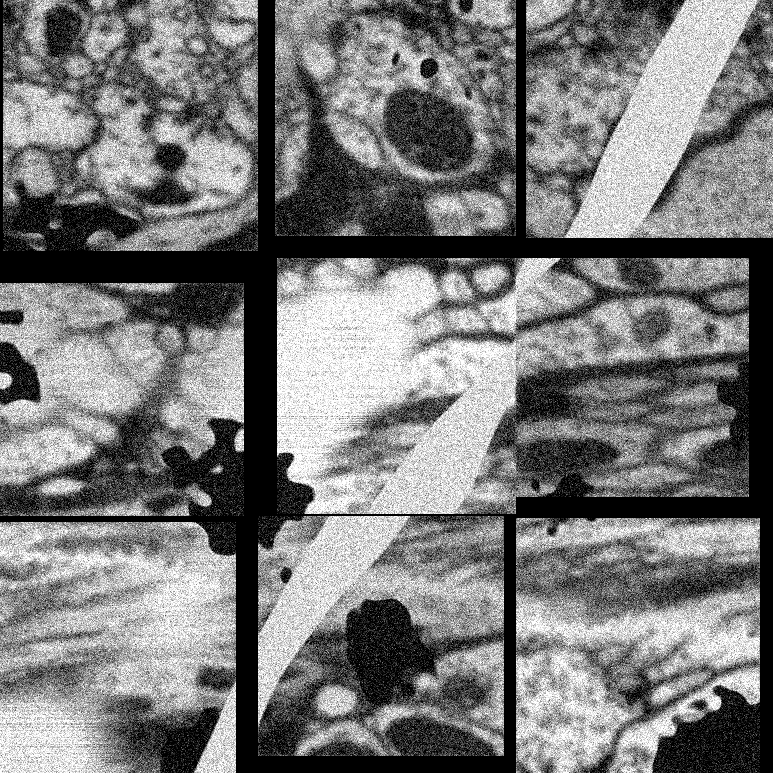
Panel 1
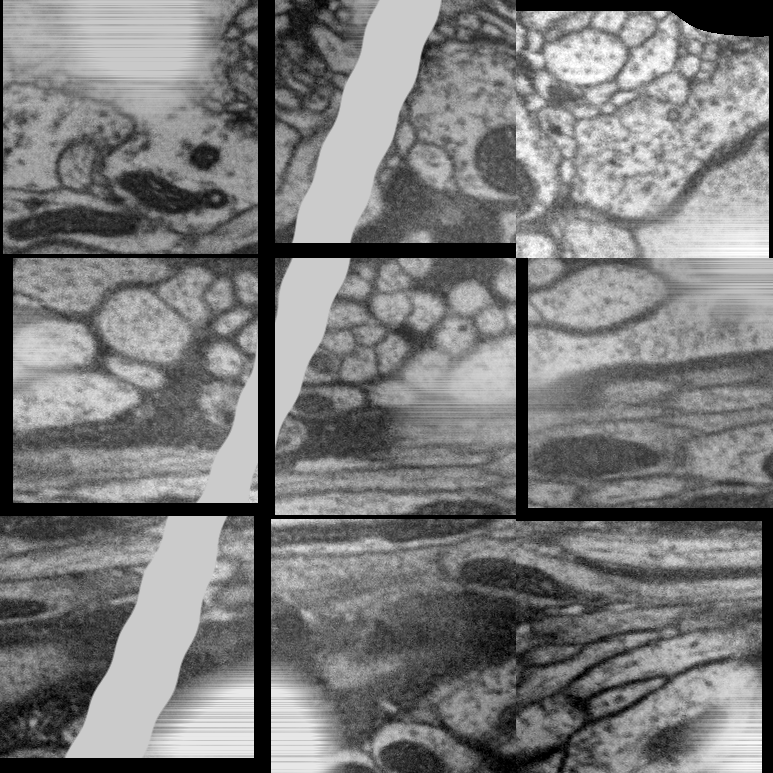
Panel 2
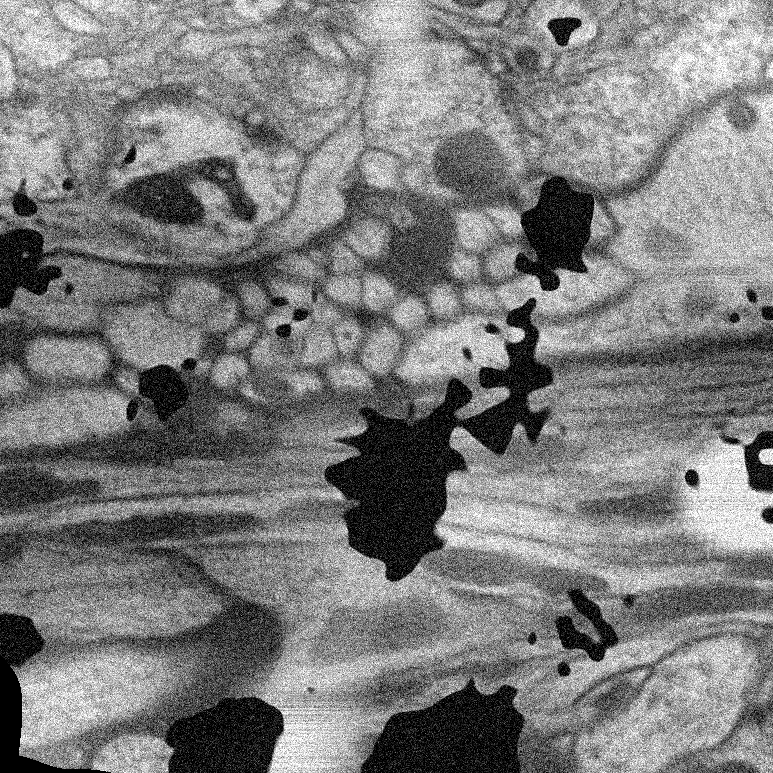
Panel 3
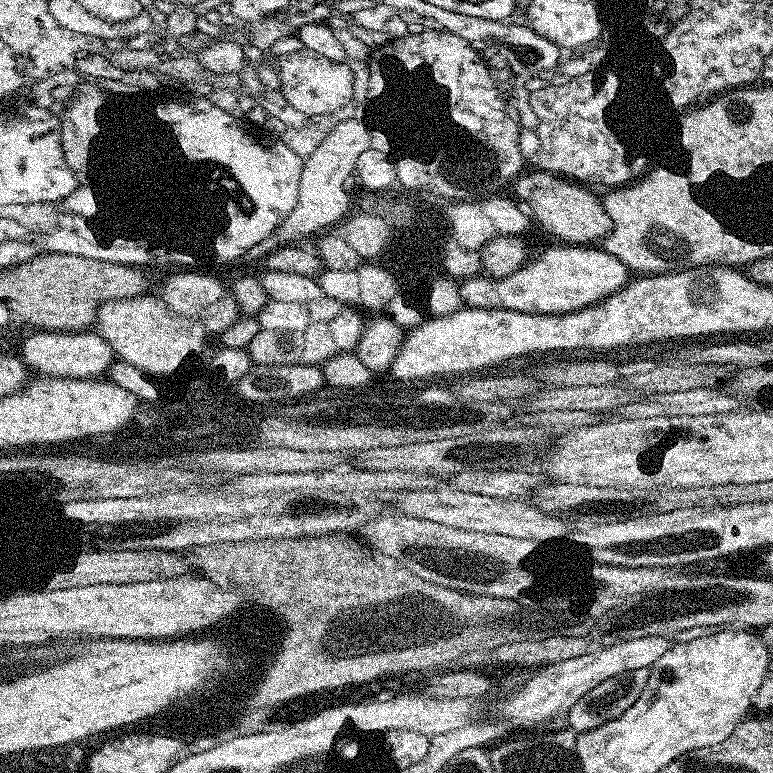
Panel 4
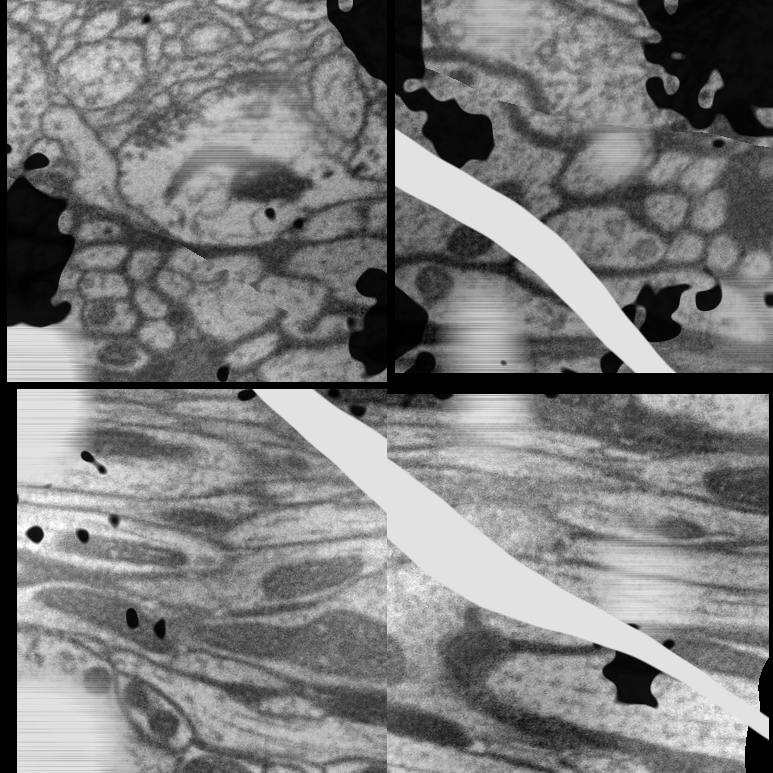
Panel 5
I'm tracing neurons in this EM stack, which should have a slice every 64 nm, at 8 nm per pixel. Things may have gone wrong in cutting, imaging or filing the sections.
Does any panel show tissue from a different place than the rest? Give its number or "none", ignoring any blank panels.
none

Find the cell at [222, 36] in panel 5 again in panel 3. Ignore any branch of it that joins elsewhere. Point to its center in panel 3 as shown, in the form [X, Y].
[236, 64]

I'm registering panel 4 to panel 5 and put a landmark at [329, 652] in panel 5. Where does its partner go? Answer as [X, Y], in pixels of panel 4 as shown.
[425, 629]

